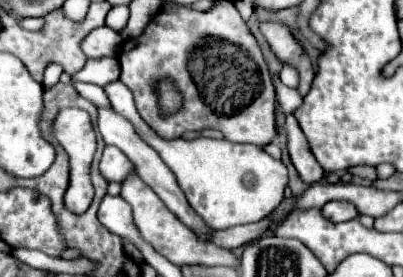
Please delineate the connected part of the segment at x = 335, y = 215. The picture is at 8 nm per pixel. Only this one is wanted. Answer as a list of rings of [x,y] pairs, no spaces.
[[[330,201],[322,207],[322,213],[330,221],[350,221],[358,217],[358,211],[350,201]]]

